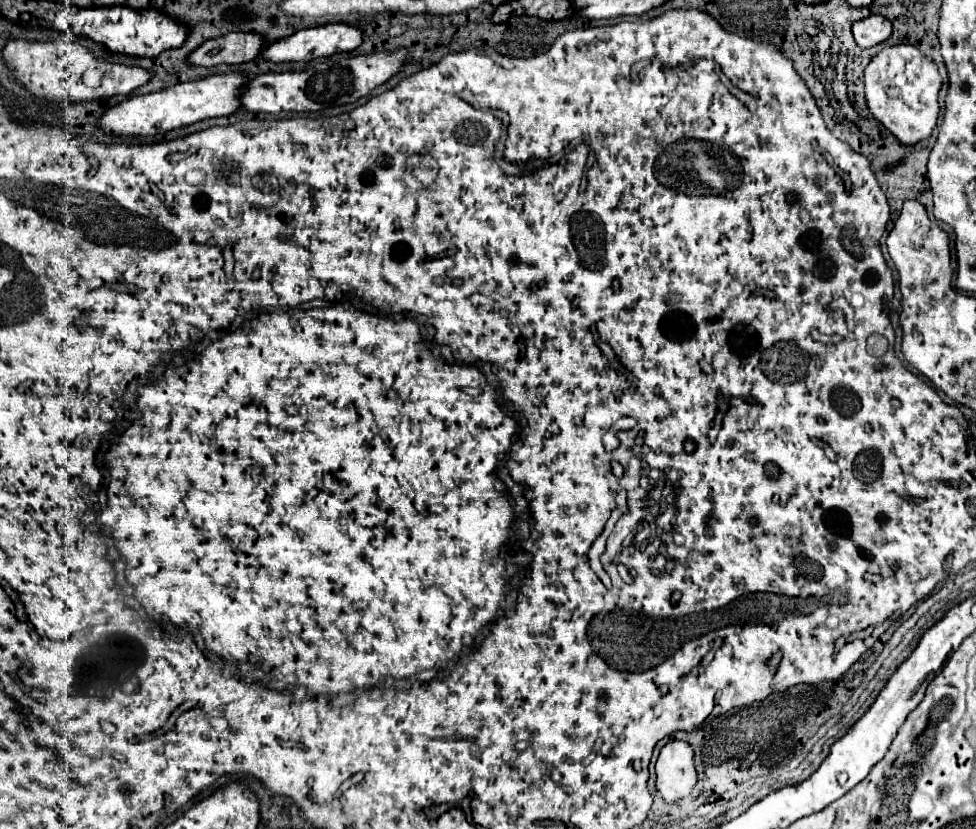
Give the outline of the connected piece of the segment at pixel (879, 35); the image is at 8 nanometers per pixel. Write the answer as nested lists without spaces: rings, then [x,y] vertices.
[[[870,15],[862,21],[856,21],[852,27],[854,39],[860,47],[874,47],[878,43],[884,43],[892,33],[892,23],[882,15]]]

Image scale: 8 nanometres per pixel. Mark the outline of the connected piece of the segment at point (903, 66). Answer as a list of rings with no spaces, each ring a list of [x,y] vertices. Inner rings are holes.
[[[892,45],[884,47],[878,55],[872,57],[864,71],[866,101],[872,115],[900,139],[904,145],[914,145],[930,137],[936,127],[940,105],[938,93],[942,87],[942,77],[936,63],[922,55],[914,45]]]

